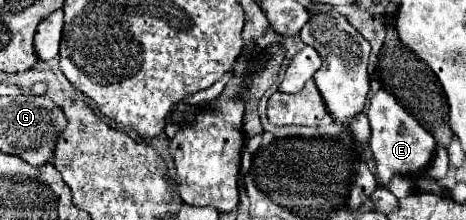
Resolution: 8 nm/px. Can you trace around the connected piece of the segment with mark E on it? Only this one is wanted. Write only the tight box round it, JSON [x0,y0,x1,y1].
[366,89,436,185]

